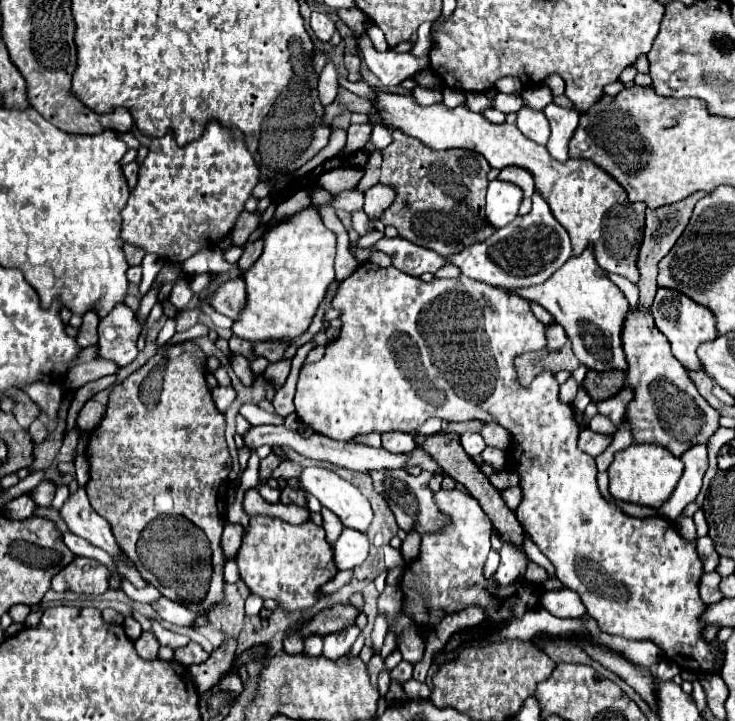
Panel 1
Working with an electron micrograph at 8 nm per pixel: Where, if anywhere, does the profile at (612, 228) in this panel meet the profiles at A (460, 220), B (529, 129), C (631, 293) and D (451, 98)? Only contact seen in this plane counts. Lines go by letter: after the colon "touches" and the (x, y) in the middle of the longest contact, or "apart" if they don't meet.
A: touches (429, 146)
B: touches (528, 138)
C: touches (622, 276)
D: touches (451, 108)

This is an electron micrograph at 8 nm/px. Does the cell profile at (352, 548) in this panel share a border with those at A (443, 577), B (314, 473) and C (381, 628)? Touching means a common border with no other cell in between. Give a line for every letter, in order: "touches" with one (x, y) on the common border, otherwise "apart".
A: apart
B: touches (355, 529)
C: apart

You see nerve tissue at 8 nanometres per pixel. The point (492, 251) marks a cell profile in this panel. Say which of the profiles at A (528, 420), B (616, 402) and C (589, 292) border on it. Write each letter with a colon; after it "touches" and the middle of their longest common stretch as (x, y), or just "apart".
A: touches (487, 283)
B: apart
C: touches (548, 279)

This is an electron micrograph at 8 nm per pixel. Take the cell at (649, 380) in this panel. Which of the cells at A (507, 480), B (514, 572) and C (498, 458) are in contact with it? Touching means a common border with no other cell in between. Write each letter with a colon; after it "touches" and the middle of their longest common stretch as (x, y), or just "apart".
A: apart
B: apart
C: apart

